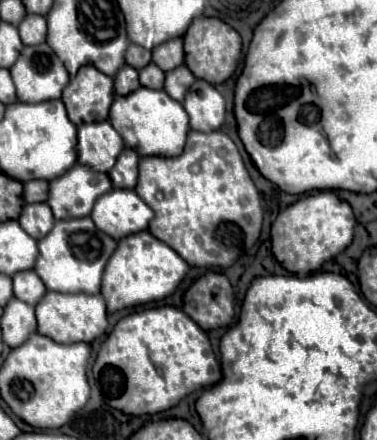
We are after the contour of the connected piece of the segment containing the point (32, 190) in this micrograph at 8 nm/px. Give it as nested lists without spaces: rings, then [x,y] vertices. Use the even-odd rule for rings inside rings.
[[[47,180],[25,182],[23,198],[25,198],[27,204],[31,204],[31,202],[47,202],[47,196],[49,196],[49,182]]]

